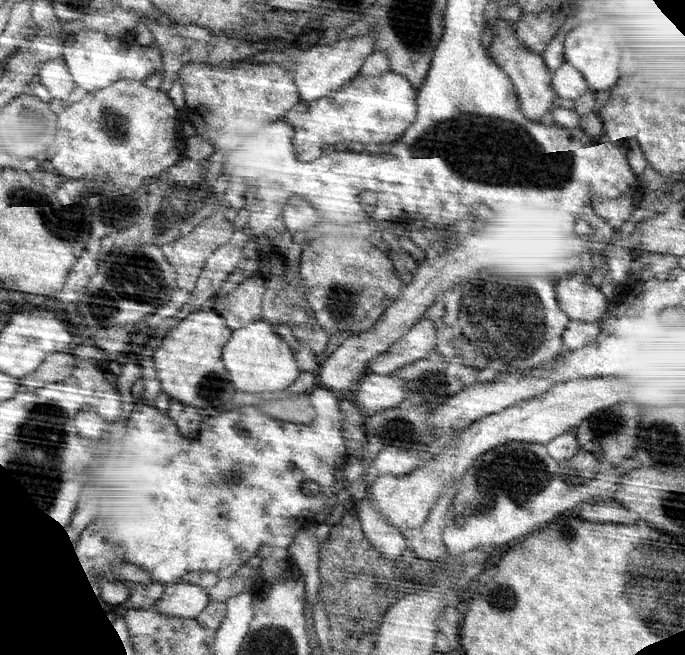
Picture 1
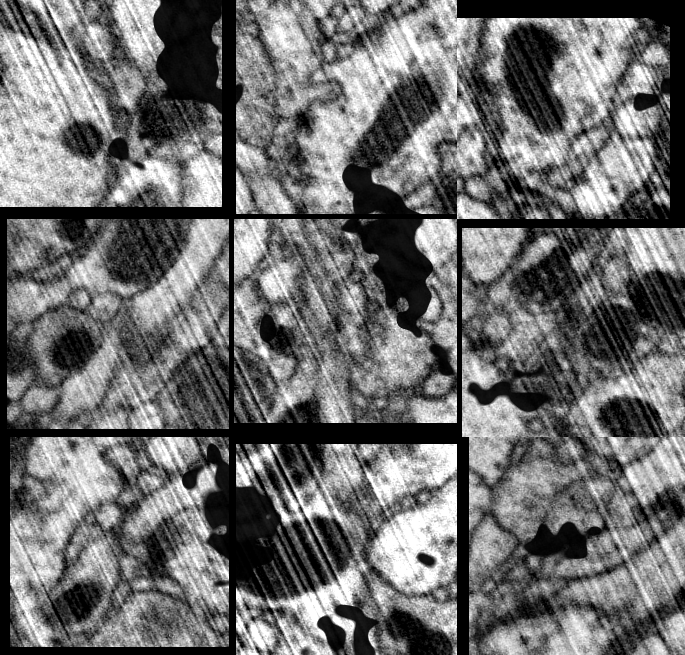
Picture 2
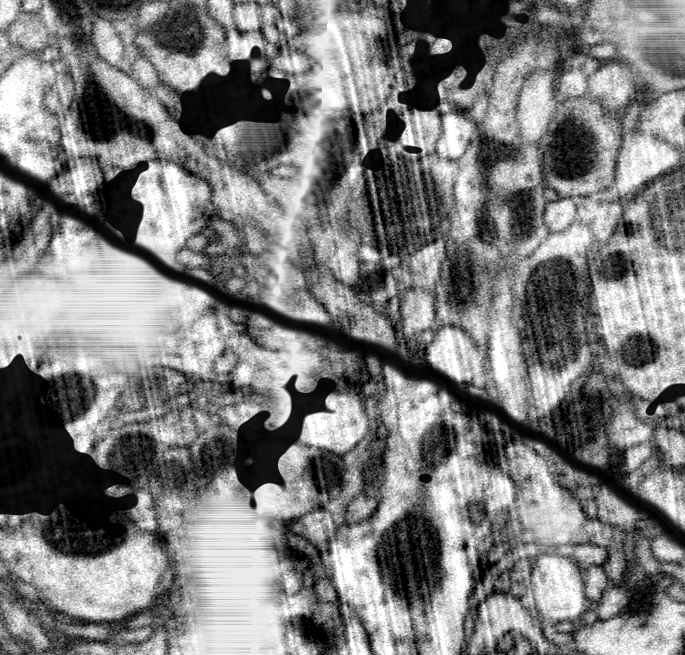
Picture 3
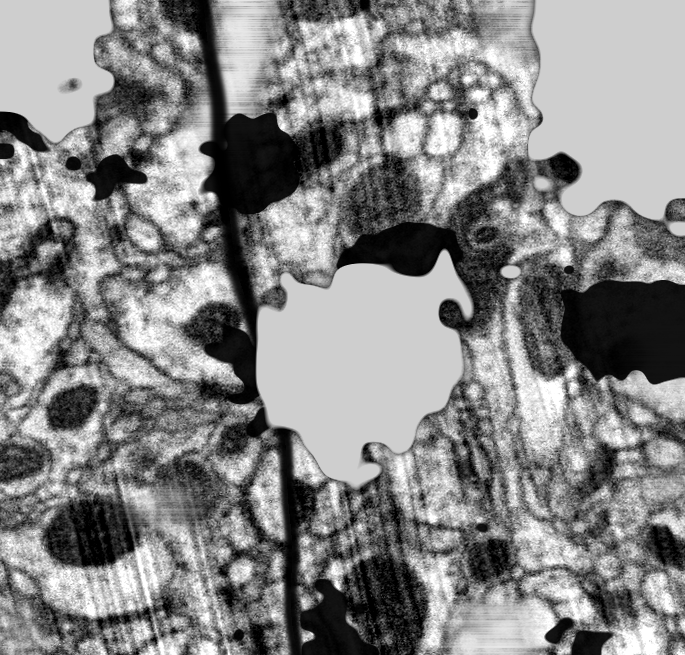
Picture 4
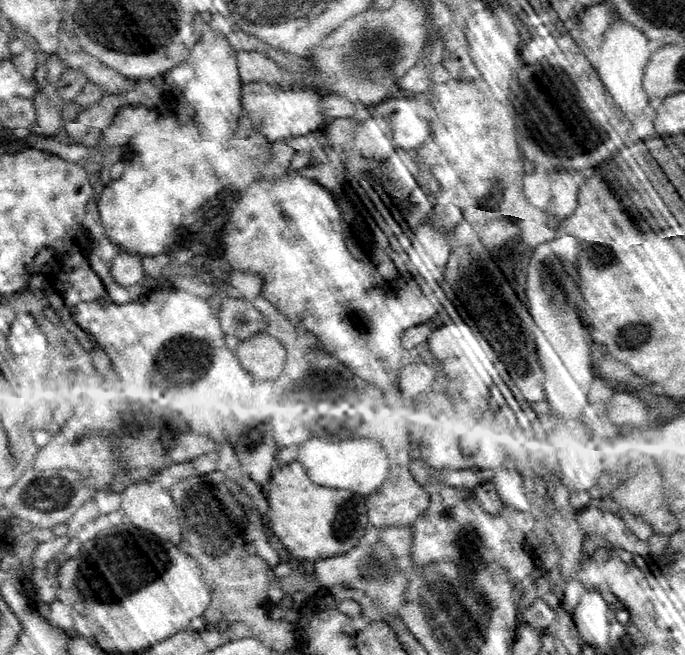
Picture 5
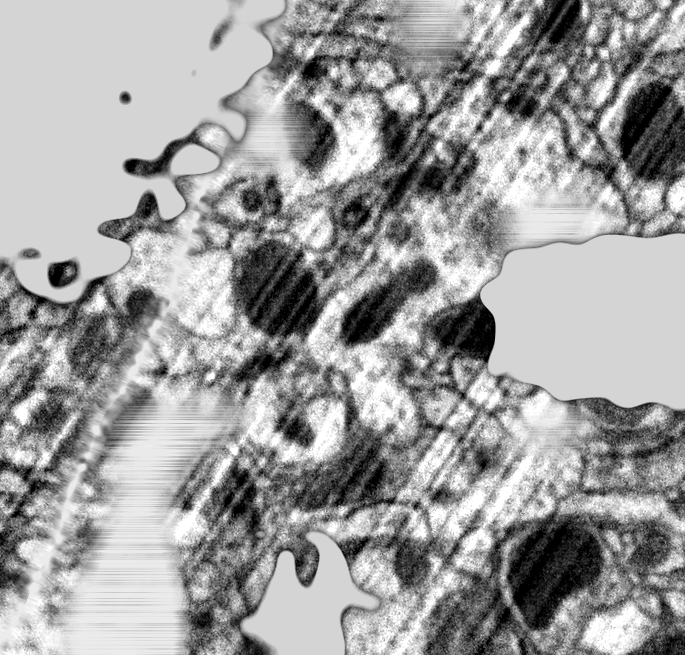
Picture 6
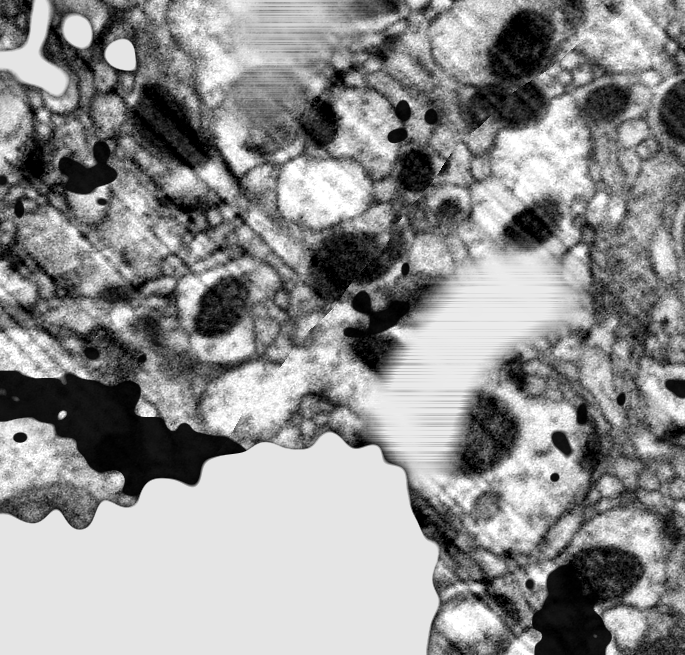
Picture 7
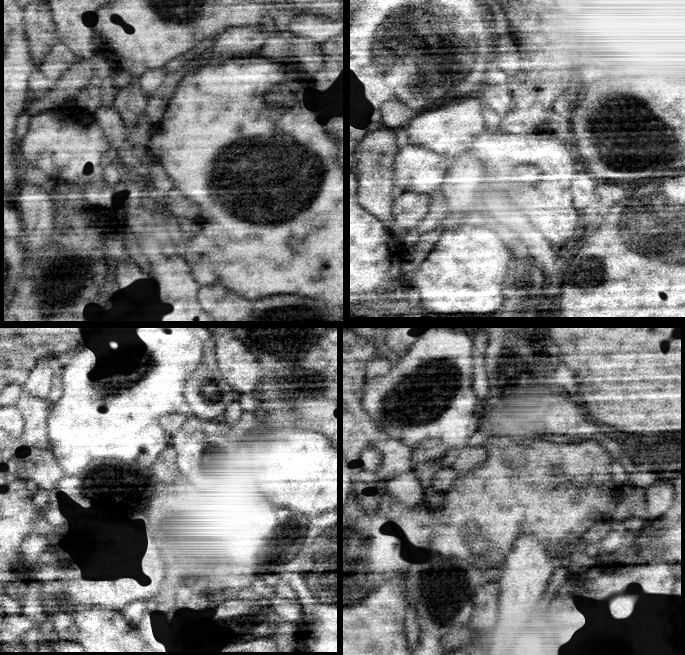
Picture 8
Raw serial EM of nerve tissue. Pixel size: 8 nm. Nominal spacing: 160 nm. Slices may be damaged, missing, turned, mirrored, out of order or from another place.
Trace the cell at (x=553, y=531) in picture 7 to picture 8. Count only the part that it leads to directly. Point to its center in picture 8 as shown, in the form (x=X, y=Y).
(x=235, y=40)

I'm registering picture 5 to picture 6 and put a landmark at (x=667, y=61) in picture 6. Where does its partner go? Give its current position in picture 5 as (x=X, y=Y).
(x=55, y=11)

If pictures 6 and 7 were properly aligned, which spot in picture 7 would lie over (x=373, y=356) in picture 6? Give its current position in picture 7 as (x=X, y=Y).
(x=320, y=353)

